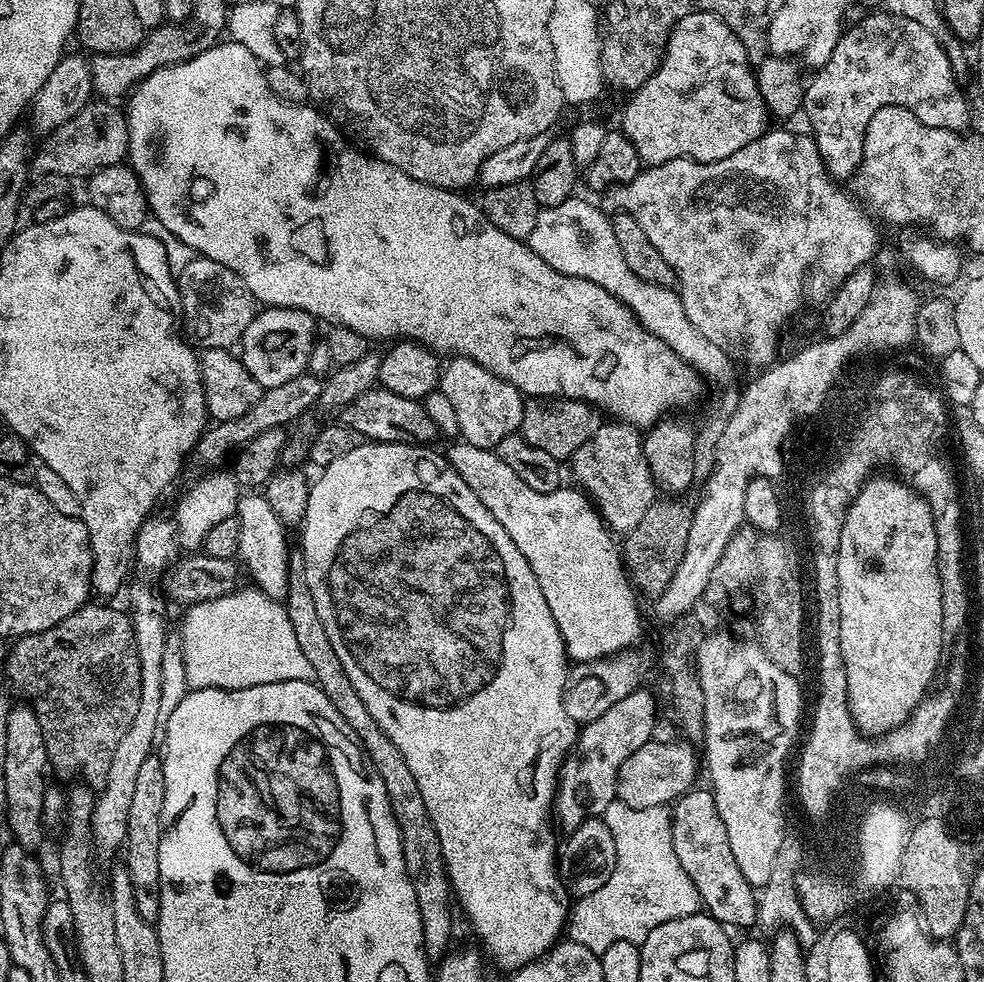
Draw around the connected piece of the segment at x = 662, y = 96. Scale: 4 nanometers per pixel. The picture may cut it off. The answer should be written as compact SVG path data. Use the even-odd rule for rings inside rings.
M711 10L690 11L672 27L663 60L650 79L627 97L628 105L619 124L645 165L665 164L681 158L701 160L703 164L730 158L730 154L769 131L770 113L756 85L753 65L748 65L744 43L730 30L728 23Z

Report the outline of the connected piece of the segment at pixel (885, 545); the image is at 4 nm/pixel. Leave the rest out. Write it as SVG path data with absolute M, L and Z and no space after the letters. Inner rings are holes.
M869 479L848 508L837 552L840 641L846 666L848 705L856 729L867 737L904 726L924 699L940 664L944 635L942 582L936 569L938 542L932 507L903 479Z

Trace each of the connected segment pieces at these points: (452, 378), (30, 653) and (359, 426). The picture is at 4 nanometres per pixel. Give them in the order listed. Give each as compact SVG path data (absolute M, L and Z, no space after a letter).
M452 356L440 369L438 389L454 406L463 443L495 449L496 444L519 429L525 397L510 382L490 374L470 358Z
M88 602L76 612L70 614L58 622L58 626L50 626L50 630L30 634L29 636L19 637L9 647L8 659L3 661L2 668L8 675L7 687L13 693L17 692L23 698L37 715L37 720L41 724L41 730L44 732L45 750L47 752L47 763L51 771L56 771L60 776L78 776L74 778L83 778L85 781L92 782L95 776L99 778L107 777L110 758L114 758L114 750L118 750L118 742L122 742L122 737L126 735L126 730L130 730L130 722L134 722L134 714L138 714L138 702L140 701L140 663L138 662L138 650L135 644L135 634L132 629L132 618L127 611L119 612L116 608L107 608L107 603Z
M379 386L358 394L354 402L341 408L338 420L346 427L353 428L365 441L377 444L428 446L433 443L431 440L438 436L437 426L421 401L402 398L402 394L394 394Z

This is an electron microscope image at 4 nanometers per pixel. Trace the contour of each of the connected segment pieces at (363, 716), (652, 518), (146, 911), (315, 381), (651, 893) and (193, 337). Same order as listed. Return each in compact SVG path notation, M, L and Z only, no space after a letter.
M298 550L289 553L288 592L284 605L298 646L301 647L302 654L310 660L310 664L315 670L317 687L323 690L331 705L338 710L338 714L342 715L343 721L346 722L353 737L362 742L368 735L368 728L374 722L374 718L363 705L362 698L358 697L358 692L354 689L350 678L347 677L346 670L343 669L342 662L339 661L338 654L335 653L334 646L330 643L329 635L326 634L326 628L322 625L322 620L318 615L313 594L310 593L309 583L306 582L304 555Z
M660 498L642 514L642 522L634 526L634 530L626 533L622 540L622 563L628 573L629 580L641 593L655 598L670 586L670 578L674 578L674 570L678 570L678 562L682 562L682 554L686 554L686 537L690 535L693 505L683 504L680 498Z
M153 754L142 762L134 781L134 795L130 802L130 818L126 838L122 845L124 852L123 867L130 874L130 886L134 886L134 903L138 906L138 914L146 918L146 922L155 925L160 916L160 879L158 878L158 842L162 838L160 815L162 802L166 798L166 778L164 762L159 755Z
M305 374L290 378L290 382L282 382L282 386L261 391L258 402L254 402L254 406L250 406L250 410L246 410L242 418L230 418L213 423L196 443L195 455L204 456L205 462L212 464L208 466L223 465L220 463L223 462L224 456L231 457L243 444L250 442L250 438L258 438L258 434L266 434L266 430L284 428L291 420L298 419L303 412L308 412L311 408L315 409L323 385L324 380L321 377Z
M614 802L606 806L602 819L614 834L616 847L616 865L614 874L610 874L610 882L606 886L598 886L594 894L581 896L571 905L570 915L566 921L567 939L576 940L582 946L597 954L602 953L617 940L641 945L654 930L654 926L662 926L662 922L670 922L674 918L695 916L701 911L700 895L690 882L690 874L682 870L682 862L678 862L678 854L674 854L672 841L672 813L665 805L635 808Z
M201 255L192 259L175 279L174 287L180 291L178 303L182 328L187 339L200 350L235 349L254 315L254 301L246 282L242 282L234 270L222 266L222 262Z

